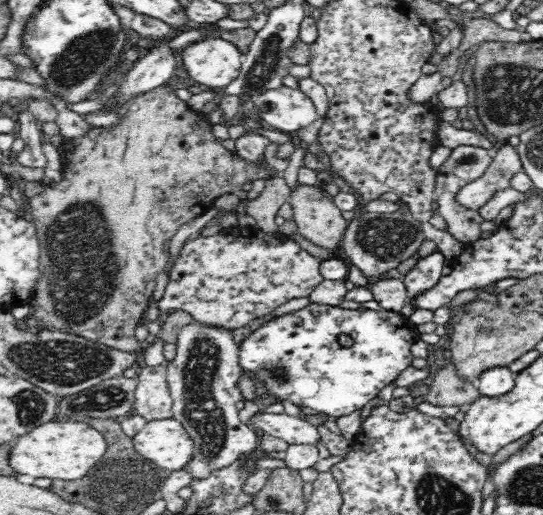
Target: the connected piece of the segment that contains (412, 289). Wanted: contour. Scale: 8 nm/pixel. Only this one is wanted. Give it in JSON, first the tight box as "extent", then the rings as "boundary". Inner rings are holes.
{"extent":[400,249,449,318],"boundary":[[[438,249],[429,256],[420,259],[416,266],[409,270],[406,276],[402,277],[409,291],[408,304],[400,310],[400,313],[406,315],[406,318],[416,309],[411,305],[411,300],[414,299],[416,294],[420,294],[420,292],[432,288],[432,286],[435,286],[439,282],[443,276],[442,270],[444,270],[446,263],[449,263],[449,261]]]}

